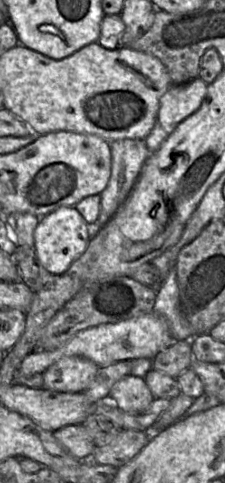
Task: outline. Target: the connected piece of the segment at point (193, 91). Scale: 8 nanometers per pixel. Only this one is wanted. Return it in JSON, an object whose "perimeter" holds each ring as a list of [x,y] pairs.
{"perimeter":[[[199,77],[181,85],[172,85],[161,96],[157,122],[169,135],[176,126],[201,106],[207,84]]]}

